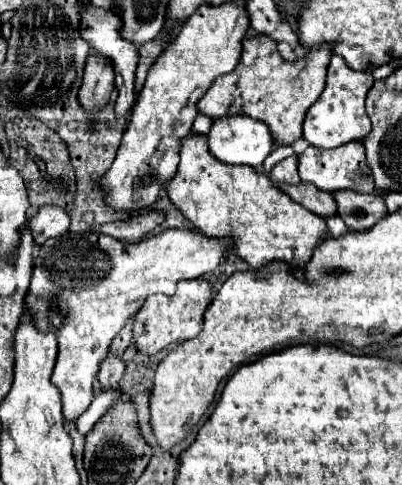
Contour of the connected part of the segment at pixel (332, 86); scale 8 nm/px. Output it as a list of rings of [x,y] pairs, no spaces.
[[[334,54],[328,66],[326,88],[322,96],[306,112],[302,138],[316,148],[338,148],[346,142],[362,140],[370,132],[370,120],[364,110],[364,100],[372,84],[374,84],[372,74],[350,70],[350,66],[346,66],[346,62]]]

